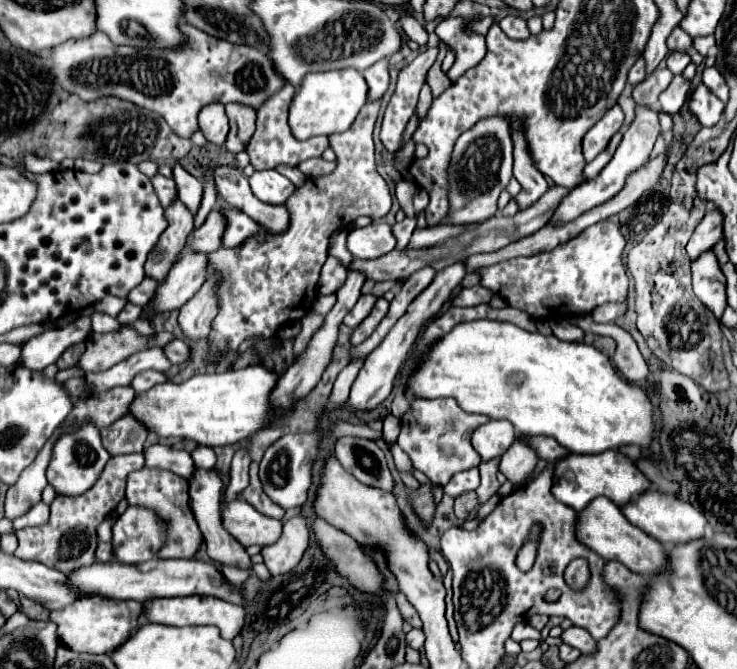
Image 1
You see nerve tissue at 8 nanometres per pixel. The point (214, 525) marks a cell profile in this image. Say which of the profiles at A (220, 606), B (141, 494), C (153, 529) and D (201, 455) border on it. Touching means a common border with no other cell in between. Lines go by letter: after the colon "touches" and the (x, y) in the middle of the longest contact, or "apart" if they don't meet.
A: apart
B: touches (194, 514)
C: apart
D: touches (205, 468)

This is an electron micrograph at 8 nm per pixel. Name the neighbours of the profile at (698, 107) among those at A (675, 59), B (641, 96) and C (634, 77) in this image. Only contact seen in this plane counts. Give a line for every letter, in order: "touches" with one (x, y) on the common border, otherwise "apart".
A: apart
B: apart
C: apart

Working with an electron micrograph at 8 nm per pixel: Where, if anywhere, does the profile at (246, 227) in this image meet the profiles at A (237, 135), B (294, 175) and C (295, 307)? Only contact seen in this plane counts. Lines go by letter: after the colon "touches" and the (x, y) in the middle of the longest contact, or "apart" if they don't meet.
A: apart
B: apart
C: touches (244, 242)

